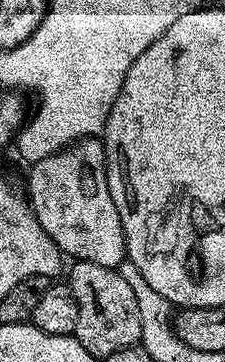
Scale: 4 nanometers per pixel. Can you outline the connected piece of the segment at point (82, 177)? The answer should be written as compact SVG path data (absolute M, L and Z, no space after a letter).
M86 137L83 141L68 145L60 153L34 162L30 169L25 196L31 210L35 212L37 223L41 223L45 235L53 239L60 253L75 261L101 263L101 267L110 269L118 269L124 264L127 244L121 227L121 215L117 215L117 203L113 203L113 195L107 186L107 156L103 150L102 140L99 137Z

